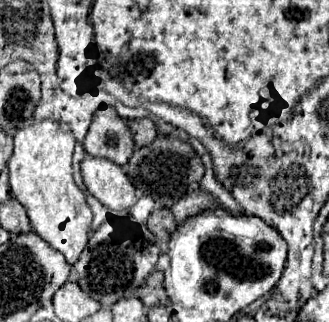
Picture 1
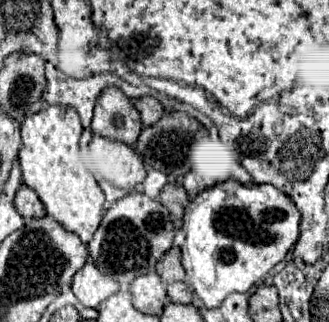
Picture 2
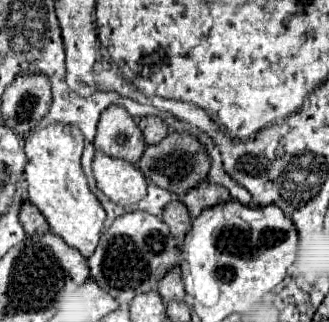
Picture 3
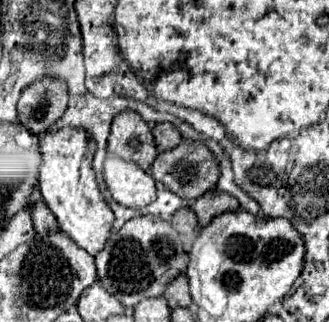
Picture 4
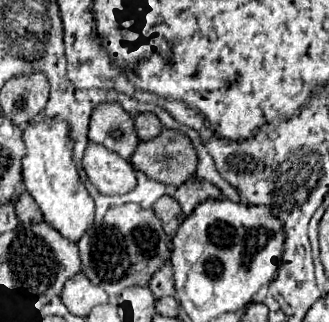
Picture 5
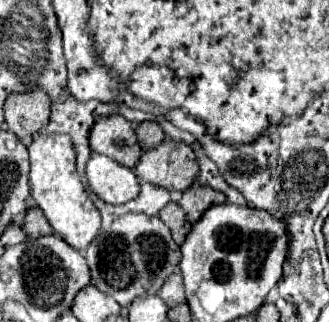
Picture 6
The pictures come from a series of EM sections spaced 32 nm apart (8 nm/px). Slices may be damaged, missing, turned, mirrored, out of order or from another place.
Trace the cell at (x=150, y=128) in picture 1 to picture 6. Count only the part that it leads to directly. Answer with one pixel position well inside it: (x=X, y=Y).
(x=151, y=134)

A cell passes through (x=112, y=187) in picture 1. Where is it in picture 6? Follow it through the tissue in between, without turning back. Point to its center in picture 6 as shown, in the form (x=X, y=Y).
(x=115, y=184)

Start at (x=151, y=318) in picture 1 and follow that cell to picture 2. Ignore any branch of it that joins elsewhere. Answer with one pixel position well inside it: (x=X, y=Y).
(x=179, y=293)

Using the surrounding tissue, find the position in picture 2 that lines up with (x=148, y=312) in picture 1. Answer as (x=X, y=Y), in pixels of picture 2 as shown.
(x=167, y=287)

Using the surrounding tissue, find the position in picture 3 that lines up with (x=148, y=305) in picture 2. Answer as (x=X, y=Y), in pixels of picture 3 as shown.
(x=147, y=321)

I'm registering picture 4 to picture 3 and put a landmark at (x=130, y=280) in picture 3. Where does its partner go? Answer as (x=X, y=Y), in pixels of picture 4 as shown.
(x=137, y=283)

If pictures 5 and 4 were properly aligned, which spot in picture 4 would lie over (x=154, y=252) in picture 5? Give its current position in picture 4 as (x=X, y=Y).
(x=171, y=264)

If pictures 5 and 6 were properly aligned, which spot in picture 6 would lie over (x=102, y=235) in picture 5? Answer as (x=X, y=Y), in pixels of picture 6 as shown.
(x=110, y=244)

